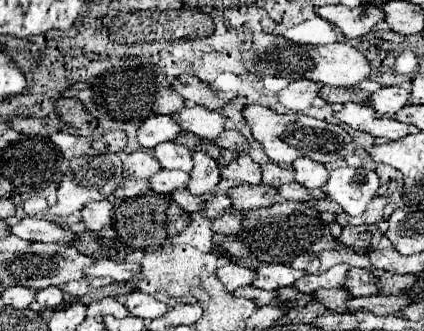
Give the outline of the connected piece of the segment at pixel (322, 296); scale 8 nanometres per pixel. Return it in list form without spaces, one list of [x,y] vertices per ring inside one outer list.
[[[321,288],[321,290],[315,290],[313,292],[313,298],[317,302],[321,302],[331,312],[343,312],[345,310],[345,304],[349,300],[349,294],[343,288],[331,288],[331,290]]]

